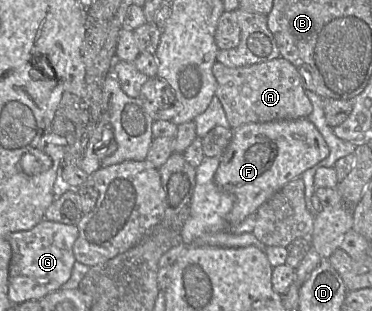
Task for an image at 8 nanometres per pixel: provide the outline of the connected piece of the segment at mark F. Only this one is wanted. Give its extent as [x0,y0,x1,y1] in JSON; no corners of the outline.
[214,118,329,225]

